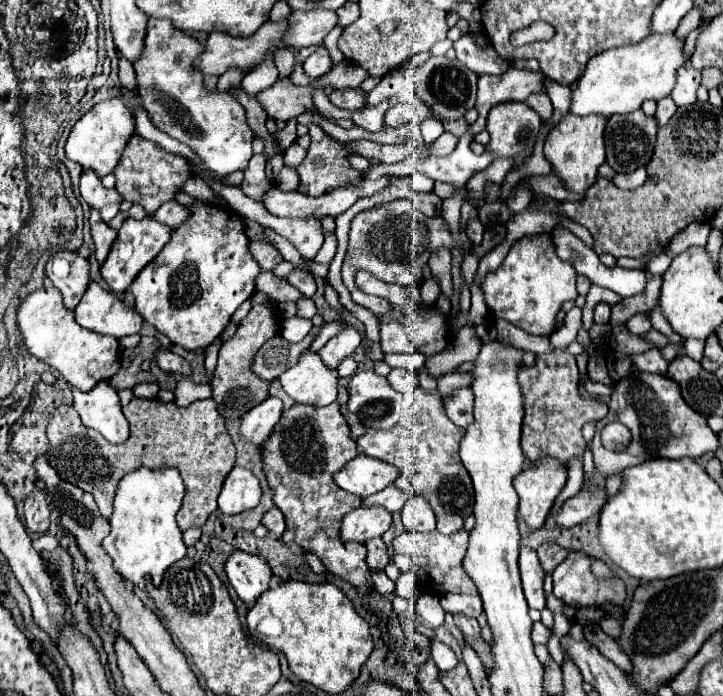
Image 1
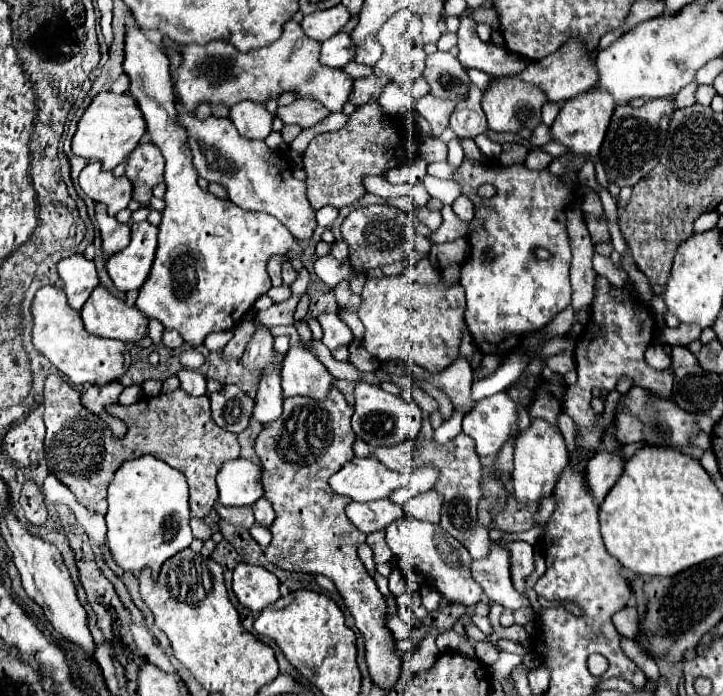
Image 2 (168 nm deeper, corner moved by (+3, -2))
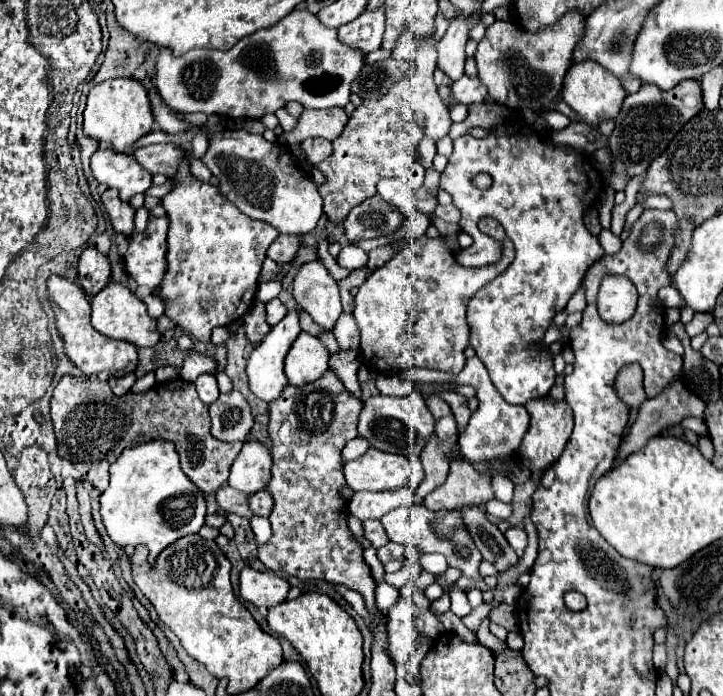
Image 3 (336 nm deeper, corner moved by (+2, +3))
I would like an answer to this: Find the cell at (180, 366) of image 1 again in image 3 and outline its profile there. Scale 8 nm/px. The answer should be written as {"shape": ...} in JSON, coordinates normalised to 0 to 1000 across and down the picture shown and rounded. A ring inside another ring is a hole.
{"shape":[[[278,539],[278,545],[270,547],[275,573],[286,582],[292,582],[295,576],[300,576],[303,570],[303,559],[300,559],[300,545],[295,539]]]}

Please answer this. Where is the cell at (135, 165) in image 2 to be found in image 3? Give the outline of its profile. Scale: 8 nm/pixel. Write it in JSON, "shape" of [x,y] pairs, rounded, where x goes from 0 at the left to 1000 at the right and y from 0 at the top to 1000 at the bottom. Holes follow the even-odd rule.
{"shape":[[[231,205],[231,208],[201,208],[187,214],[187,228],[192,228],[195,240],[201,240],[206,249],[225,249],[231,254],[239,254],[248,243],[250,228],[259,223],[259,217],[248,208]]]}

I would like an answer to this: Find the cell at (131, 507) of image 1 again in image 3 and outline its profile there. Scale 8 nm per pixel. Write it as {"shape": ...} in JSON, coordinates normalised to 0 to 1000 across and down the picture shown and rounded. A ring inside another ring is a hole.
{"shape":[[[206,634],[181,645],[151,674],[154,691],[140,708],[140,743],[151,772],[173,789],[187,783],[206,786],[206,809],[212,812],[217,797],[253,769],[272,766],[284,751],[284,711],[264,694],[250,677],[248,654],[237,634]]]}

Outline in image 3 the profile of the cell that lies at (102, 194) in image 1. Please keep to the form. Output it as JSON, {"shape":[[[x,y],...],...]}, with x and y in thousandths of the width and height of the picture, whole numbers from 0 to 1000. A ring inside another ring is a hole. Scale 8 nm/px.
{"shape":[[[140,211],[126,226],[126,243],[137,263],[165,272],[170,289],[189,277],[201,277],[209,263],[209,249],[201,246],[184,223],[165,220],[156,211]]]}

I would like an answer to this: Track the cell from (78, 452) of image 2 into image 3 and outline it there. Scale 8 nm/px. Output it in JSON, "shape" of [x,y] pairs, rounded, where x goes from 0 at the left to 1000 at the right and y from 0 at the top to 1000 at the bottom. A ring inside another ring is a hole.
{"shape":[[[90,539],[73,562],[71,602],[76,611],[82,654],[95,659],[112,685],[129,694],[137,705],[151,697],[151,671],[173,642],[195,639],[212,631],[234,631],[245,642],[256,682],[284,711],[292,711],[314,691],[322,659],[336,639],[306,636],[292,625],[286,582],[278,579],[270,553],[250,542],[217,550],[201,565],[162,570],[145,547]]]}

